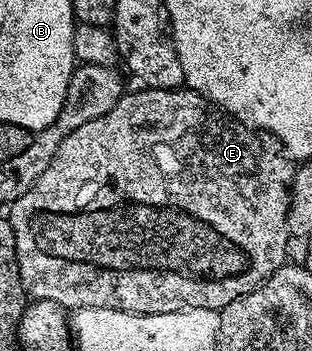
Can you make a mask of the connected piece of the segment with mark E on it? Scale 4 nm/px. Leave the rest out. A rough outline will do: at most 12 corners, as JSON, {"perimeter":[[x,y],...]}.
{"perimeter":[[123,92],[21,199],[27,298],[220,311],[287,264],[295,162]]}

